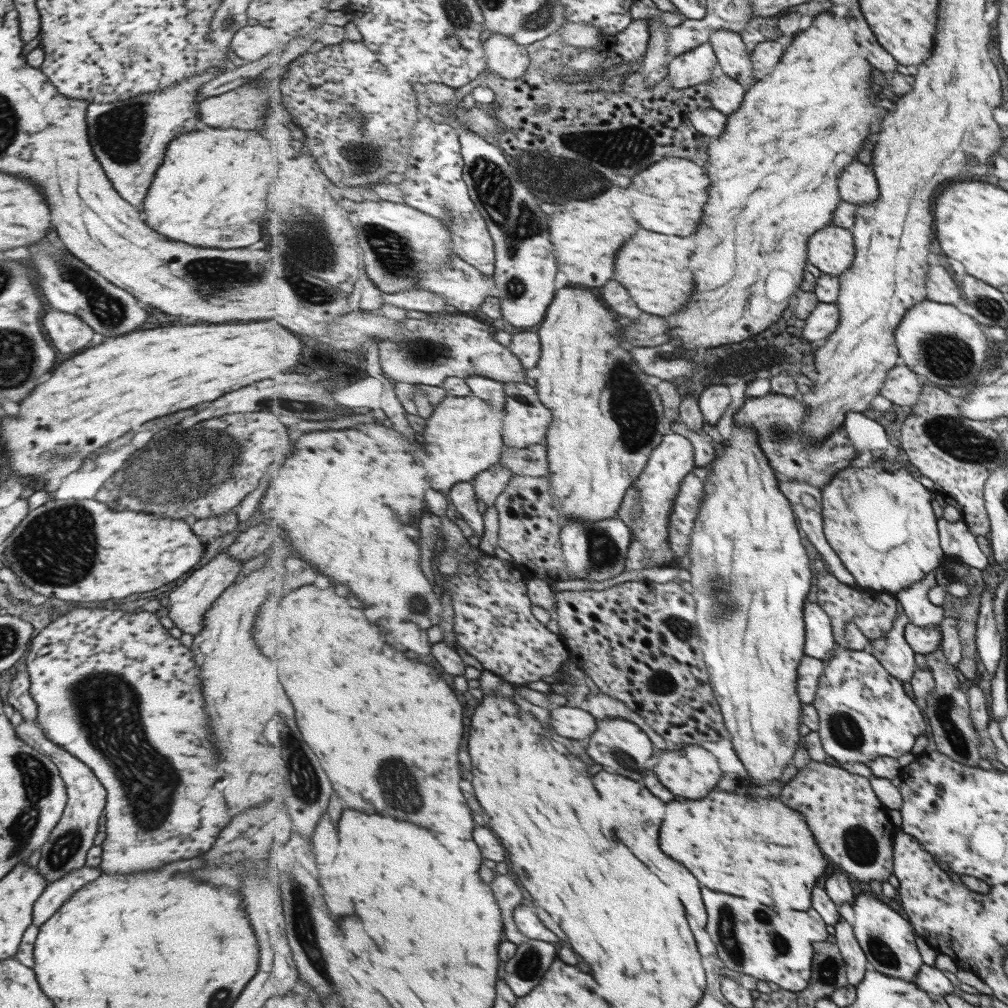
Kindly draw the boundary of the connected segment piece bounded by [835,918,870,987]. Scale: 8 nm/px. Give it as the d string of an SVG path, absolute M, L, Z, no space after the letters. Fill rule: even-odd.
M842 918L835 926L835 936L838 940L845 963L847 964L848 981L856 987L863 982L865 972L870 969L869 959L865 949L856 937L855 929L851 922Z

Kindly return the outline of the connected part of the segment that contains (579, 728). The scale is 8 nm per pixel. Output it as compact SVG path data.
M557 706L551 711L550 724L564 740L585 740L598 729L598 720L585 706Z

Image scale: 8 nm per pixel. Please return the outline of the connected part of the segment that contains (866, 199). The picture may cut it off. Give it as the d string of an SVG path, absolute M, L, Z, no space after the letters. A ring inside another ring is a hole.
M861 161L853 162L851 168L847 168L847 174L843 174L840 192L842 200L858 206L872 204L882 196L880 184L872 166Z

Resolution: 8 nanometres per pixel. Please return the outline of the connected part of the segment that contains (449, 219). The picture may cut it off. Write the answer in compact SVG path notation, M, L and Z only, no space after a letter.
M431 114L421 115L414 128L409 160L408 171L403 173L405 180L397 184L405 193L405 203L440 218L452 232L453 252L486 275L494 276L497 269L496 246L487 230L487 222L469 196L459 132L449 122L437 123L431 120Z

